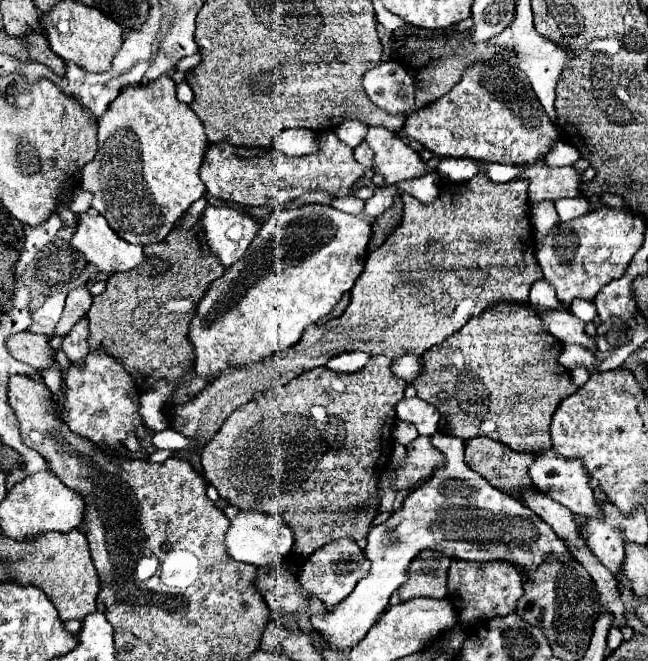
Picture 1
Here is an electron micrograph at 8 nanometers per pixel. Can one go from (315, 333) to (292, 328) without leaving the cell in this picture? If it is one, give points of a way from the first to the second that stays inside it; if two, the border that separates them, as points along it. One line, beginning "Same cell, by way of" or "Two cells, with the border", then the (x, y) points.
Two cells, with the border (226, 372), (230, 368), (251, 364), (262, 360), (266, 356), (286, 350), (286, 348), (293, 346), (300, 340), (304, 330), (310, 324), (322, 321)

